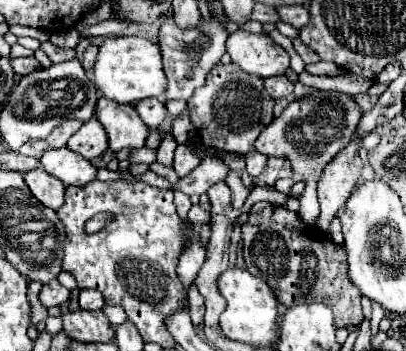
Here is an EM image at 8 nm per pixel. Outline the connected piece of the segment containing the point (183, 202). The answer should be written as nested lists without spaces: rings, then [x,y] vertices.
[[[173,190],[173,196],[175,196],[175,206],[177,206],[177,212],[179,212],[179,216],[181,216],[181,218],[185,218],[185,216],[187,216],[187,210],[191,208],[191,202],[189,202],[189,198],[187,198],[185,194],[181,194],[179,190]]]

